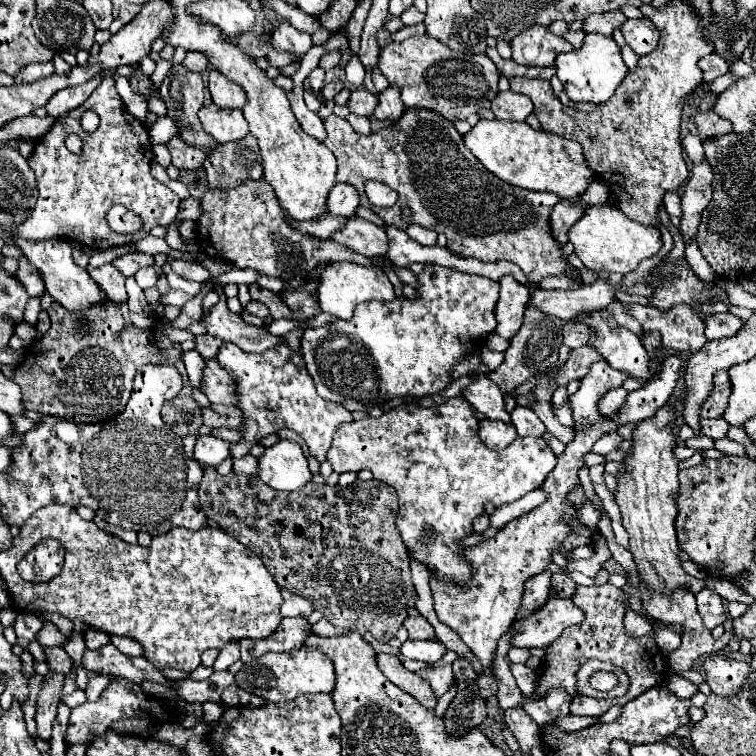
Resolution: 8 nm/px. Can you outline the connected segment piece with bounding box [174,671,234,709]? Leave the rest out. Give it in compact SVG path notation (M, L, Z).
M222 671L222 673L214 673L206 681L192 681L192 679L174 681L174 691L178 693L178 697L186 699L188 703L214 701L214 703L220 703L222 709L228 709L228 705L220 701L220 695L228 687L228 683L234 683L234 675L228 671Z

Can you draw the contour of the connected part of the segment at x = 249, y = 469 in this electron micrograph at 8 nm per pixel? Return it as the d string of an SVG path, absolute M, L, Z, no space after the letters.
M244 455L242 459L234 459L234 473L244 473L244 475L256 475L258 473L258 459L252 455Z

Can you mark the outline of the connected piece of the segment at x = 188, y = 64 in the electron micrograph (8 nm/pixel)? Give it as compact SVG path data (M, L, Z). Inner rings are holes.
M188 53L182 61L182 67L194 71L194 73L204 73L208 69L208 59L202 53Z

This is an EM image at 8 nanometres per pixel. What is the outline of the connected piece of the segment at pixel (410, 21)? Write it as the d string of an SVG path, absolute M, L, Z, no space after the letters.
M410 5L410 7L400 15L400 19L402 19L404 25L416 25L416 23L424 21L424 13L420 13L414 5Z

